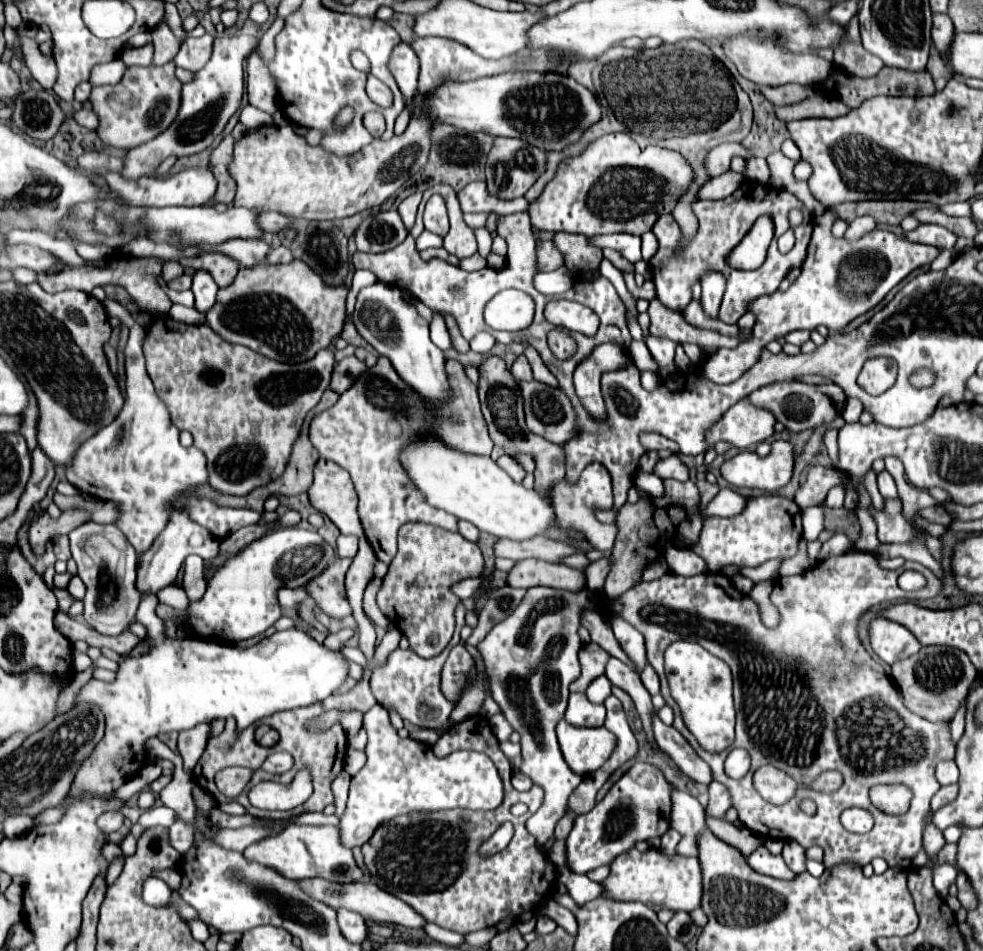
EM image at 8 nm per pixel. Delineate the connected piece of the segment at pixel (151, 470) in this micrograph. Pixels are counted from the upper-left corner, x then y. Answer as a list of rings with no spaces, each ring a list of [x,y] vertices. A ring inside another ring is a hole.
[[[106,298],[103,304],[109,316],[118,317],[129,329],[129,342],[127,342],[127,348],[125,348],[127,400],[125,400],[125,406],[123,406],[121,414],[109,426],[103,426],[101,430],[97,430],[97,434],[93,434],[93,438],[87,438],[77,448],[77,454],[73,456],[73,460],[71,460],[69,468],[67,468],[67,480],[73,486],[77,486],[81,492],[97,496],[101,500],[115,500],[121,506],[121,516],[119,516],[119,520],[115,524],[127,536],[127,540],[137,550],[137,554],[143,554],[145,550],[149,550],[149,546],[153,544],[153,538],[157,538],[157,534],[165,528],[173,508],[181,508],[181,506],[187,508],[191,512],[191,518],[197,524],[205,526],[219,540],[227,538],[229,534],[233,534],[235,530],[239,530],[243,526],[257,524],[263,518],[261,512],[255,512],[255,510],[249,510],[249,508],[221,508],[221,506],[213,504],[207,498],[179,498],[179,494],[183,490],[187,490],[189,486],[207,482],[205,456],[195,446],[183,448],[179,444],[179,430],[175,426],[169,426],[169,412],[167,412],[165,404],[157,398],[153,382],[151,382],[151,378],[149,378],[149,374],[145,370],[145,358],[143,358],[144,328],[116,301]],[[167,502],[173,502],[173,508],[167,508]]]

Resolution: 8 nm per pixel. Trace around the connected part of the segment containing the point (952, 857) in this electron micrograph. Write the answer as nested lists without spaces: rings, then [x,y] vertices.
[[[946,844],[937,854],[935,858],[935,864],[939,864],[939,862],[947,862],[951,865],[953,865],[957,872],[961,872],[959,868],[957,868],[956,863],[956,855],[957,855],[957,844]]]

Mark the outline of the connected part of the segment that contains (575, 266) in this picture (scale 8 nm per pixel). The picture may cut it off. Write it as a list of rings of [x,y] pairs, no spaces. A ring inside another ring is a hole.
[[[557,232],[553,236],[553,244],[563,254],[565,266],[569,270],[577,272],[577,274],[589,272],[589,270],[597,270],[599,264],[601,264],[601,260],[603,260],[601,248],[593,246],[589,242],[589,238],[579,236],[579,234]]]

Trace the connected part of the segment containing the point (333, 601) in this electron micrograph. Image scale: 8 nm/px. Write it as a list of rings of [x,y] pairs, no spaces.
[[[337,558],[323,574],[319,574],[307,586],[309,596],[319,604],[323,612],[327,612],[333,618],[343,618],[351,614],[351,606],[347,598],[337,598],[337,594],[345,592],[343,578],[345,578],[347,568],[349,568],[349,562],[345,564],[341,558]]]

